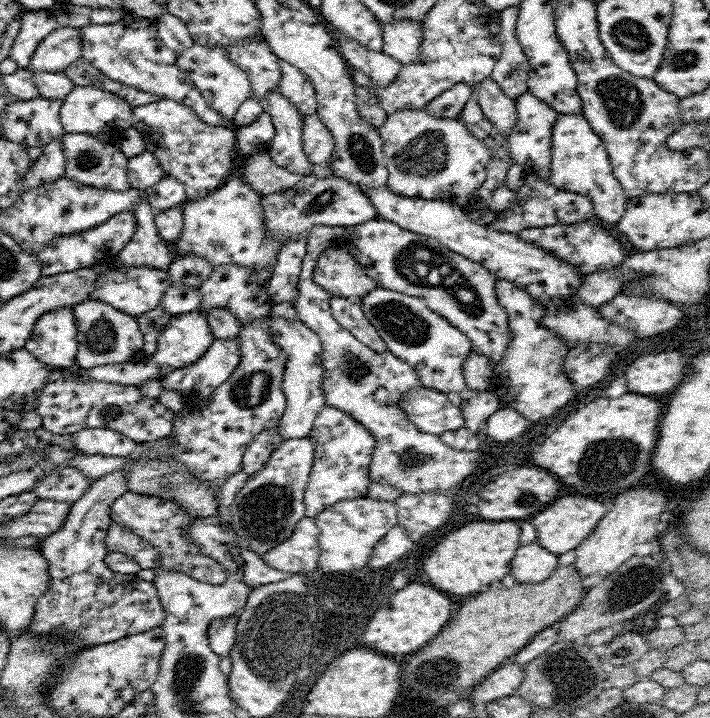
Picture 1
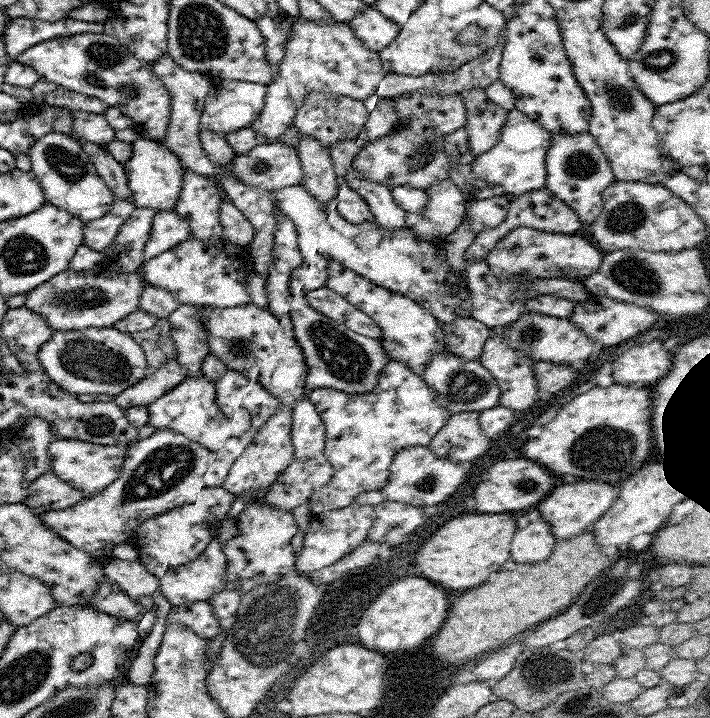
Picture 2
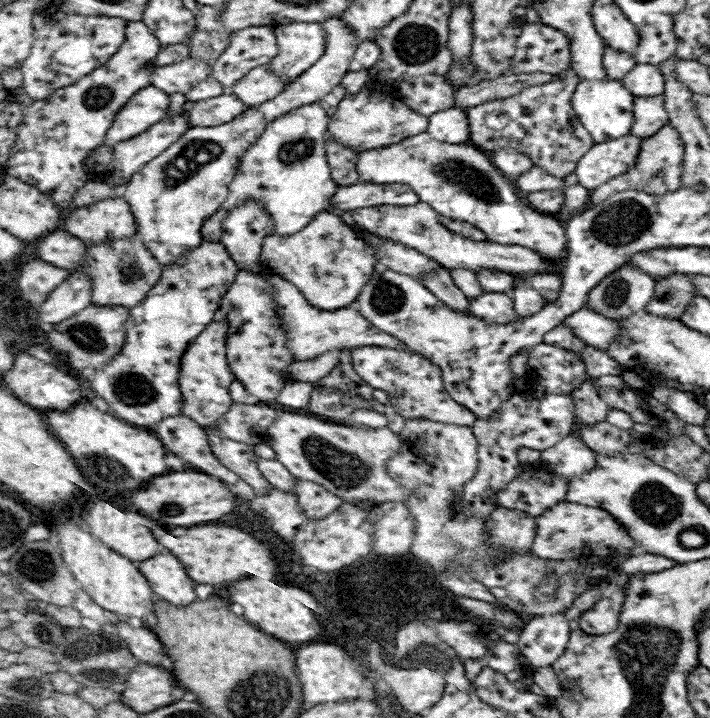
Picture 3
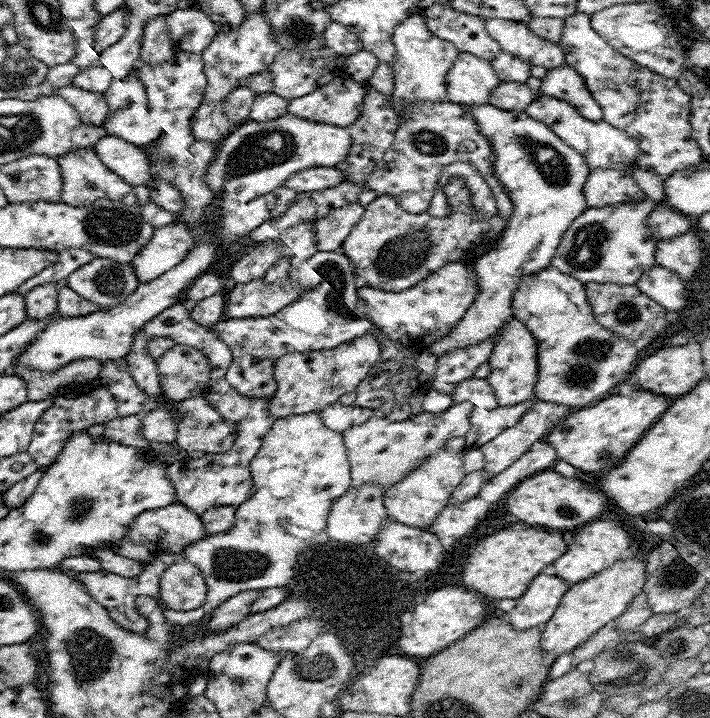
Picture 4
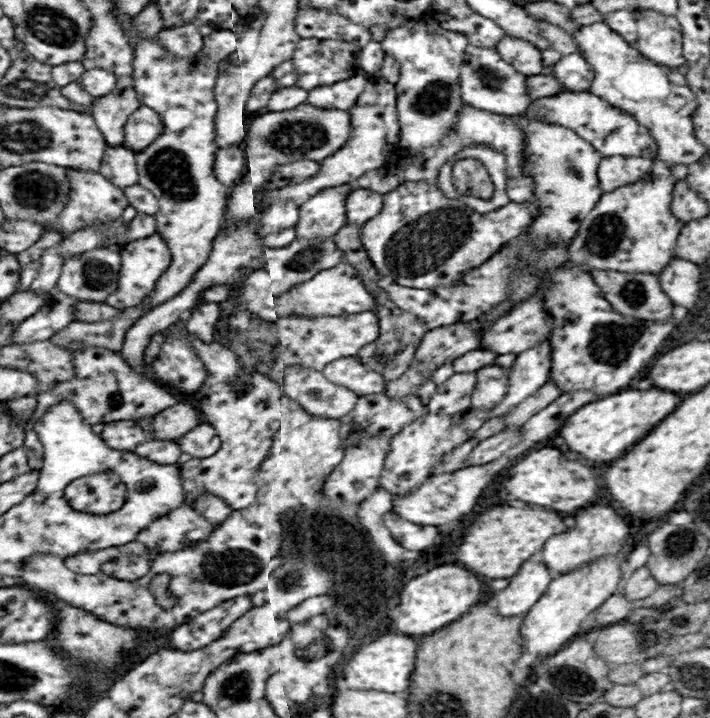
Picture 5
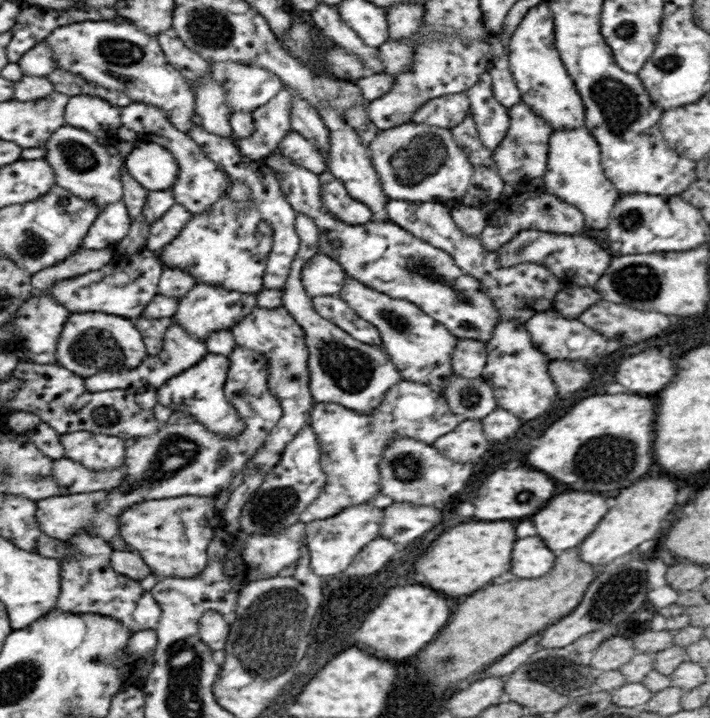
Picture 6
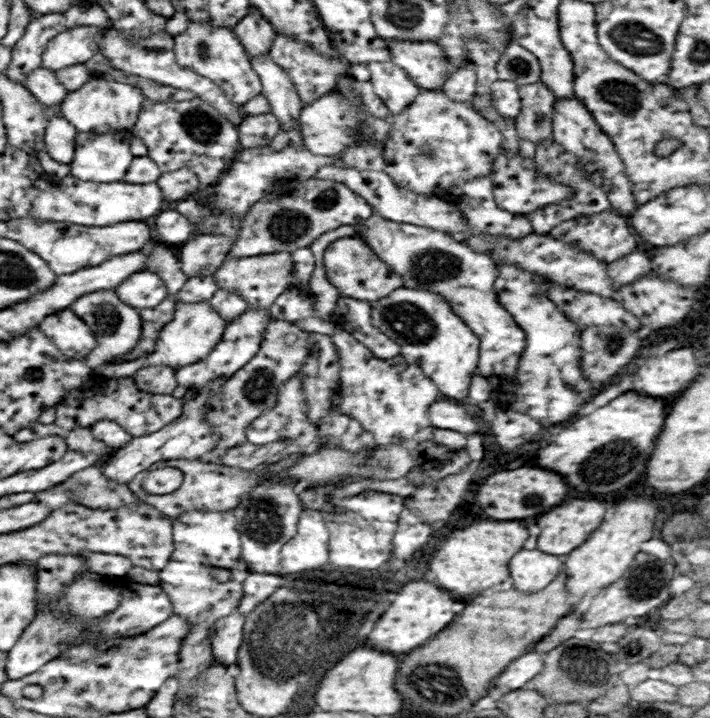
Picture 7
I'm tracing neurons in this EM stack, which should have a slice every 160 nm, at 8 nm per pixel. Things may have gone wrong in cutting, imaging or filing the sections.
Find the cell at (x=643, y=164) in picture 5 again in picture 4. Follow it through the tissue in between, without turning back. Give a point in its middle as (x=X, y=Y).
(x=604, y=186)

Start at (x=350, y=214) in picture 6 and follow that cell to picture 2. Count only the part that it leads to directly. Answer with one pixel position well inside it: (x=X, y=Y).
(x=351, y=207)

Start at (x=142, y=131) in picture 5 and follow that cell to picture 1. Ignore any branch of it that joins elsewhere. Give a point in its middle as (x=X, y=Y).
(x=85, y=110)

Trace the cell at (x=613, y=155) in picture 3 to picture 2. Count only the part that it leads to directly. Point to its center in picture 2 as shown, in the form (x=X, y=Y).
(x=68, y=175)

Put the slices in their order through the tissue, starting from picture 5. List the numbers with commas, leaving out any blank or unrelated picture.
5, 4, 3, 7, 1, 6, 2

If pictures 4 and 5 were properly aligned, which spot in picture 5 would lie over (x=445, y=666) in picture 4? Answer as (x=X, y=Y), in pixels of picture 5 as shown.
(x=434, y=644)

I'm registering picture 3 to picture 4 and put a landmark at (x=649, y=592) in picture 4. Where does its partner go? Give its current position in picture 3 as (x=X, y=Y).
(x=59, y=577)

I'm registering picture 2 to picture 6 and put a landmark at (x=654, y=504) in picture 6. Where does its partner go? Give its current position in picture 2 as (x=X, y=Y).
(x=657, y=496)

